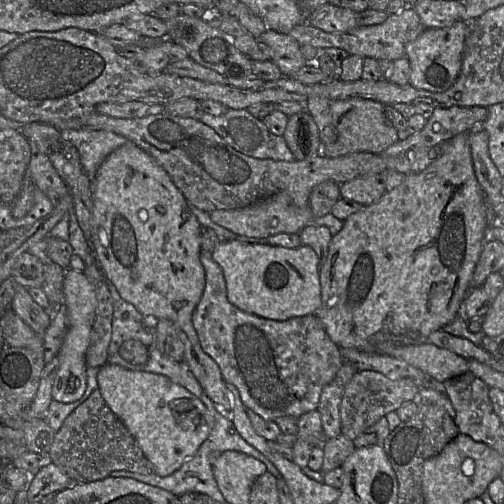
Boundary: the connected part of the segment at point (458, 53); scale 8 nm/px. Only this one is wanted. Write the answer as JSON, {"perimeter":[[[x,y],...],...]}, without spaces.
{"perimeter":[[[459,20],[444,28],[425,28],[414,41],[409,42],[405,47],[405,57],[408,58],[411,67],[409,84],[416,89],[438,93],[449,89],[461,71],[468,32],[468,23]]]}

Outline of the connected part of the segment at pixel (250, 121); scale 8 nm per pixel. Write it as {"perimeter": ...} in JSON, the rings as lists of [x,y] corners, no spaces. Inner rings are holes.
{"perimeter":[[[228,109],[220,116],[204,113],[200,120],[211,127],[227,144],[247,156],[288,162],[295,160],[284,137],[270,132],[265,123],[254,117],[248,109]]]}

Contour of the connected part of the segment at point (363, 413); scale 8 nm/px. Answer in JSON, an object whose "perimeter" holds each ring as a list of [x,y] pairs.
{"perimeter":[[[358,371],[345,387],[339,410],[341,434],[354,440],[366,428],[405,402],[417,402],[420,387],[409,378],[391,380],[375,371]]]}

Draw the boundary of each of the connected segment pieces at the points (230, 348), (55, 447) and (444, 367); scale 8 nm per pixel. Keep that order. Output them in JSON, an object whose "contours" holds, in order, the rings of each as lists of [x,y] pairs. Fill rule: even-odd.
{"contours":[[[[201,251],[201,263],[206,275],[206,285],[203,295],[193,313],[192,322],[202,349],[217,363],[225,381],[237,389],[246,409],[250,409],[263,419],[270,421],[275,421],[275,419],[283,416],[299,418],[304,413],[317,410],[323,388],[335,378],[343,364],[339,347],[329,338],[319,319],[315,315],[307,315],[291,318],[285,321],[277,321],[246,313],[229,302],[223,270],[212,258],[212,253],[210,254]]],[[[99,388],[82,402],[63,422],[56,432],[47,456],[41,456],[51,461],[65,472],[74,483],[90,483],[109,477],[113,471],[124,470],[142,475],[154,474],[154,466],[145,457],[136,440],[129,433],[124,424],[113,413],[105,402]]],[[[430,343],[400,347],[391,356],[442,383],[469,372],[469,360]]]]}

